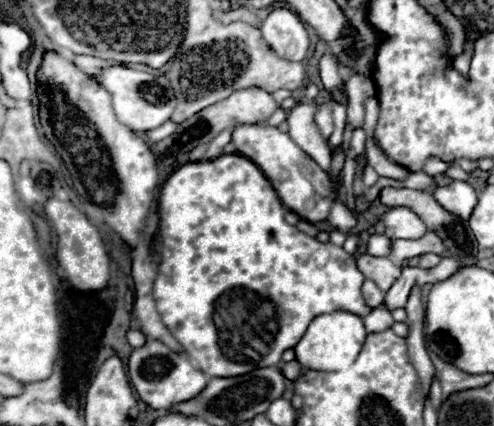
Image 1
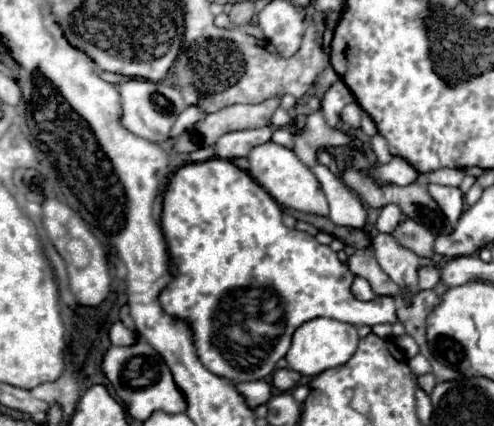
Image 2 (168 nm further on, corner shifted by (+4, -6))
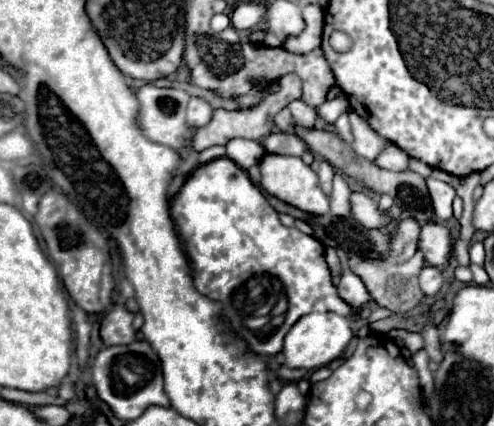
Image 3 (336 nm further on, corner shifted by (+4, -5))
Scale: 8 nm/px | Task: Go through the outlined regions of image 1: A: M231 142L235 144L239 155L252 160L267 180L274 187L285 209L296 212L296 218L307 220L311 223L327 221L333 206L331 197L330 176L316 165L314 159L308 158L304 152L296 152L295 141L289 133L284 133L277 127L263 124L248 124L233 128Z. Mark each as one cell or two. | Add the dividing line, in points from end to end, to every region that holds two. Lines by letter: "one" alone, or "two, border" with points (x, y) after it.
A: one

